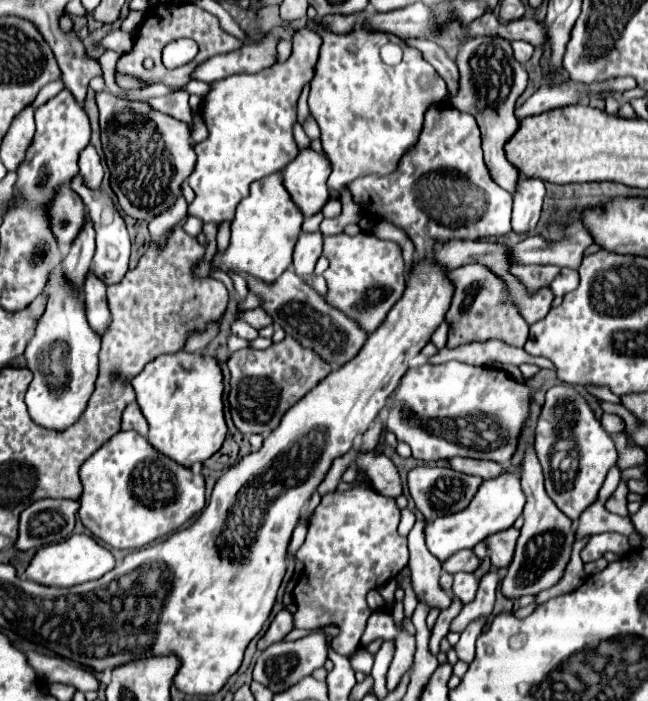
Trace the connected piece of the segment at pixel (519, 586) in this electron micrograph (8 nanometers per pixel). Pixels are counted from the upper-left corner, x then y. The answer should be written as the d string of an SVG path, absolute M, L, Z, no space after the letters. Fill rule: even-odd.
M528 446L522 458L522 492L526 496L524 506L524 526L520 530L520 540L516 544L516 556L506 570L502 580L502 594L508 598L520 598L524 594L538 594L554 586L570 560L570 550L574 544L572 522L558 510L558 506L550 500L544 490L542 468L536 456L534 446Z

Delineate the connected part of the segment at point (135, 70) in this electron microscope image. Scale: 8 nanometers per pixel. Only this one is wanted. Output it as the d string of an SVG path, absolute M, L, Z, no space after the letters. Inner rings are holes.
M158 2L156 6L148 8L146 12L146 20L142 22L142 26L138 28L136 36L134 36L134 44L132 44L132 50L122 54L118 64L116 64L116 72L118 74L126 74L126 76L134 76L138 80L142 80L144 84L152 86L152 84L166 84L170 86L172 90L178 90L182 86L186 86L190 80L192 80L192 74L194 70L206 62L208 58L212 56L218 56L218 54L228 54L228 52L234 52L234 50L240 50L244 44L234 38L232 34L224 32L218 24L218 18L208 14L206 10L198 8L196 4L192 2L176 2L176 4L162 4ZM178 38L192 38L196 44L198 44L198 56L186 64L186 66L180 66L178 70L168 70L164 64L162 64L162 48L172 42L172 40L178 40ZM146 58L152 58L154 60L154 68L152 72L148 72L146 68L142 68L142 62Z

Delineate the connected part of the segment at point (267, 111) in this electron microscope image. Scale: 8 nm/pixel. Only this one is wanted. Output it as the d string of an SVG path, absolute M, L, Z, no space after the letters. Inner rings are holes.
M300 28L294 32L292 44L294 48L286 62L276 62L270 68L260 70L258 74L236 74L212 82L212 90L208 92L202 104L202 114L210 136L208 140L196 144L198 160L194 172L188 178L188 184L196 194L194 202L188 208L188 214L200 218L202 222L222 224L224 220L232 220L238 202L248 196L248 188L254 180L282 170L284 164L296 158L298 146L292 136L292 124L296 122L296 102L304 84L308 84L314 76L314 66L318 60L322 40L318 34L310 32L308 28Z

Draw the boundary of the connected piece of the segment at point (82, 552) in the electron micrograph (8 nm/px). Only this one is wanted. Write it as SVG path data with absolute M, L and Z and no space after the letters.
M72 534L64 542L42 546L34 554L30 566L26 568L26 578L32 580L32 582L38 582L38 584L44 584L44 586L70 588L70 586L76 586L76 584L82 584L82 582L88 582L88 580L102 578L114 566L116 566L116 560L110 554L110 550L100 546L92 536L88 536L88 534Z

